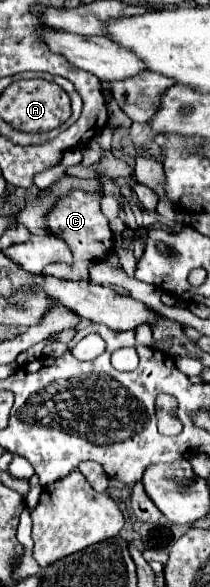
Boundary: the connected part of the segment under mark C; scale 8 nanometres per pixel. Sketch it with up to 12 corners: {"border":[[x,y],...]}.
{"border":[[103,184],[57,200],[47,230],[75,262],[49,264],[43,276],[89,280],[91,264],[113,252],[101,212]]}

